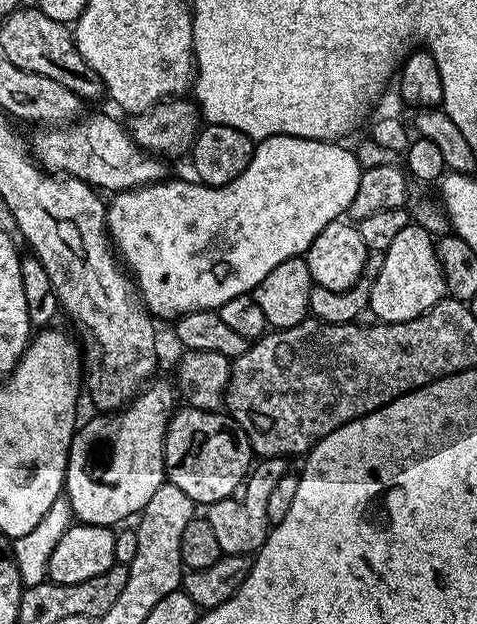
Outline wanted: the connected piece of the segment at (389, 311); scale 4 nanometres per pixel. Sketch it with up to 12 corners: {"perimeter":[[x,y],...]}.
{"perimeter":[[410,222],[384,253],[368,307],[407,322],[446,299],[437,245]]}

